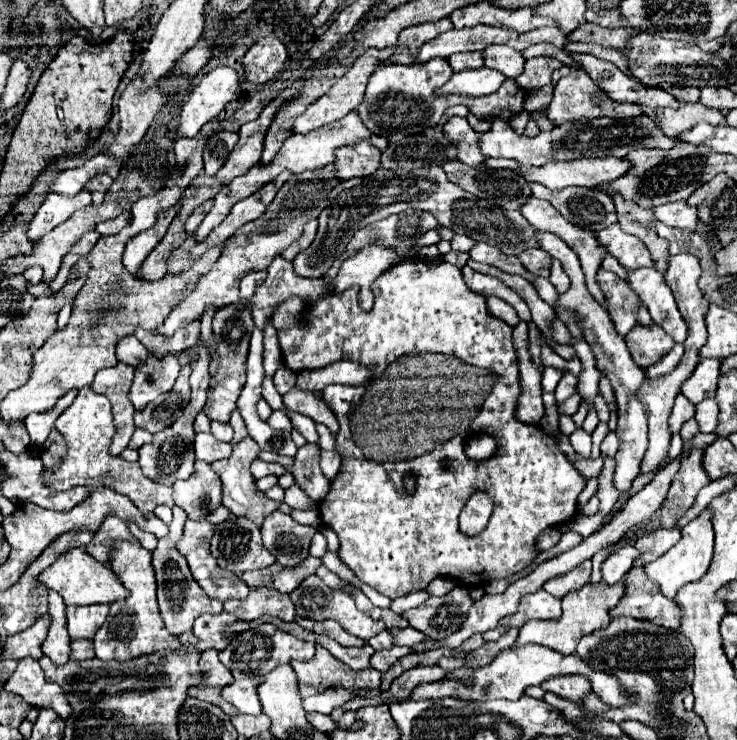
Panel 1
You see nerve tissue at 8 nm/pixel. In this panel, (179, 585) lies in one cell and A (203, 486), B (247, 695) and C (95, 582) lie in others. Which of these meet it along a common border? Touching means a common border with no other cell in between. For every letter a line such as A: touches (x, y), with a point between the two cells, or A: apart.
A: touches (182, 509)
B: apart
C: apart

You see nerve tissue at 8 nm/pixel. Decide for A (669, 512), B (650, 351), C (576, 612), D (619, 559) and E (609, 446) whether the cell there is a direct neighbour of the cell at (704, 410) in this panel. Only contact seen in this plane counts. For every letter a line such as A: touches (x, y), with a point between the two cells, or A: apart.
A: touches (697, 423)
B: apart
C: apart
D: apart
E: apart

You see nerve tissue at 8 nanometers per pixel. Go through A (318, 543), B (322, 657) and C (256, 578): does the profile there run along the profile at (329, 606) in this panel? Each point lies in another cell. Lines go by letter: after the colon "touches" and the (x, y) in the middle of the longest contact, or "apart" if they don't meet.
A: apart
B: apart
C: touches (301, 582)

